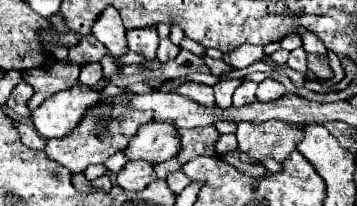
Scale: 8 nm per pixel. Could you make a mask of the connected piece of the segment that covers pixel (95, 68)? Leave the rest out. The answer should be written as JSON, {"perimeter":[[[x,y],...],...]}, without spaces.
{"perimeter":[[[85,63],[85,65],[81,67],[79,83],[91,87],[91,85],[97,85],[101,77],[103,77],[103,73],[101,73],[101,65],[99,65],[99,63]]]}

